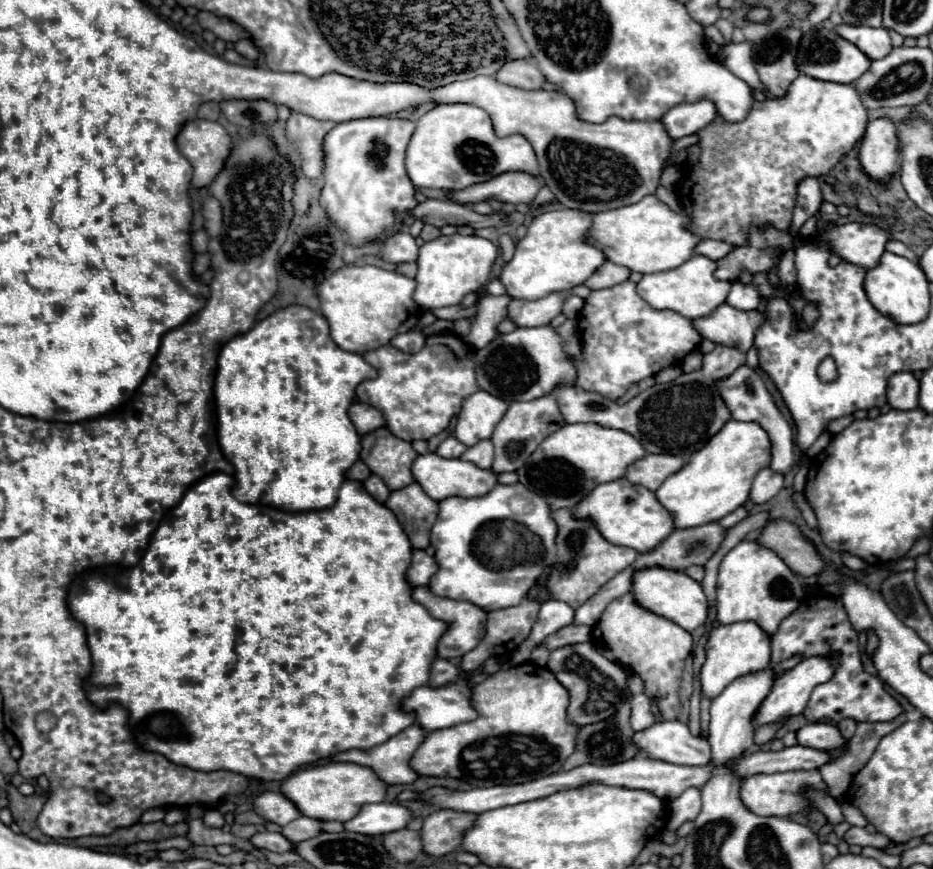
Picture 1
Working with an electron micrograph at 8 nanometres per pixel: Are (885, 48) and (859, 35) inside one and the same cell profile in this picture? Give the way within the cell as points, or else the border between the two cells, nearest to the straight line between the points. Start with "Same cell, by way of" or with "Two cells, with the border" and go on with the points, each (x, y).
Same cell, by way of (872, 46)

